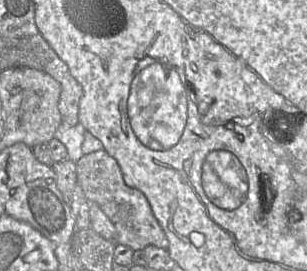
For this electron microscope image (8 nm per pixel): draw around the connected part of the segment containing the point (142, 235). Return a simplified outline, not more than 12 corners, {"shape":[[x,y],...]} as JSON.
{"shape":[[104,149],[76,162],[77,184],[132,250],[168,239],[146,196]]}

